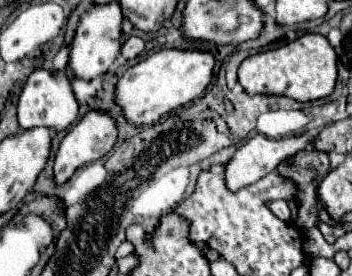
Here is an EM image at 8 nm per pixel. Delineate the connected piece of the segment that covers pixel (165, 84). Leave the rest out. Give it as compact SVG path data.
M163 48L125 70L117 84L117 102L133 124L153 124L165 112L201 96L213 78L213 68L215 56L209 50Z

